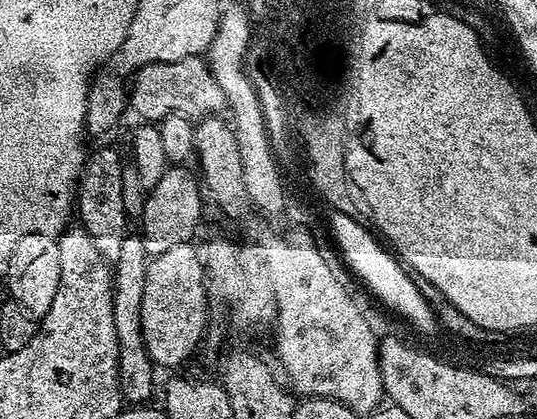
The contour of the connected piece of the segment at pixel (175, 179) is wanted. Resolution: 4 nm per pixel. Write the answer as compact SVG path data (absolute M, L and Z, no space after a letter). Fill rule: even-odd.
M182 164L171 165L160 176L156 188L149 190L140 219L140 237L144 244L144 252L148 256L168 252L168 248L176 248L176 244L184 244L193 239L198 225L202 222L202 202L204 190L193 169ZM194 173L194 174L193 174Z

